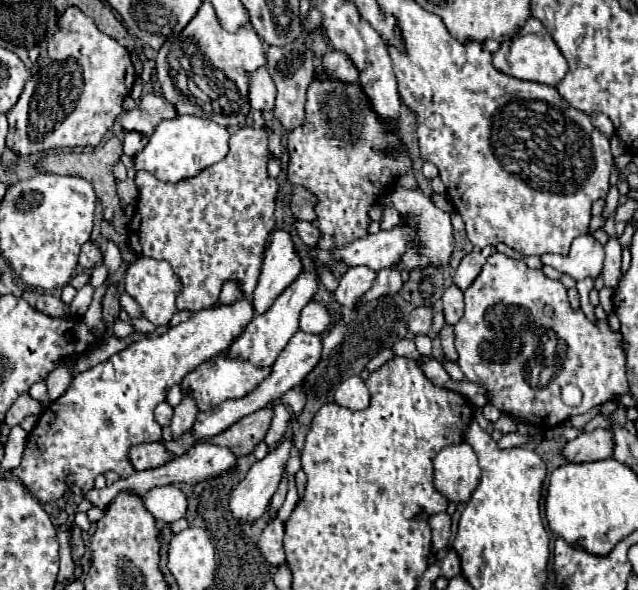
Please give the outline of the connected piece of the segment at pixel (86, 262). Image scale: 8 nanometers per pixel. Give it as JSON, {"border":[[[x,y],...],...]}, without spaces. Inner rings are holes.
{"border":[[[87,242],[79,254],[79,266],[83,270],[91,270],[95,268],[97,264],[101,262],[101,250],[93,244],[93,242]]]}

